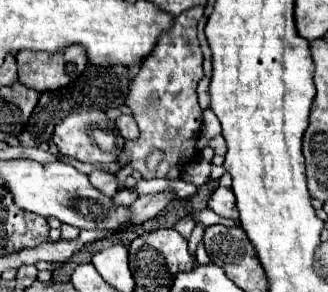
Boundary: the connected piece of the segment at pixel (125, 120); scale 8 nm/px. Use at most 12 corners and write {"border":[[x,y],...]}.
{"border":[[132,116],[116,118],[116,130],[126,140],[138,136],[138,126]]}

